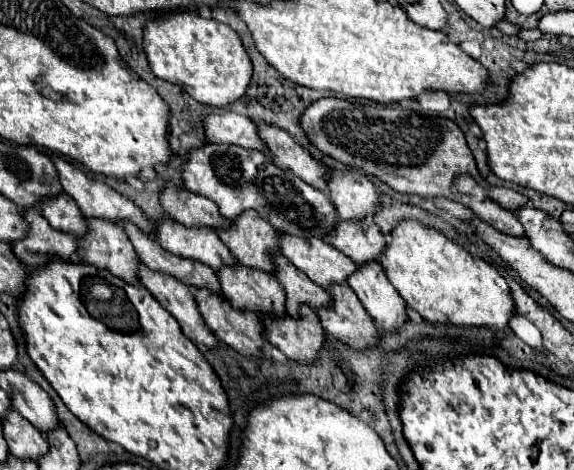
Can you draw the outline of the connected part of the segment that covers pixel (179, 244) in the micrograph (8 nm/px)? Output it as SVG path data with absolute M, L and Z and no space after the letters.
M163 220L157 226L157 242L171 254L197 260L213 270L237 266L237 258L221 242L215 230L189 230L179 222Z

